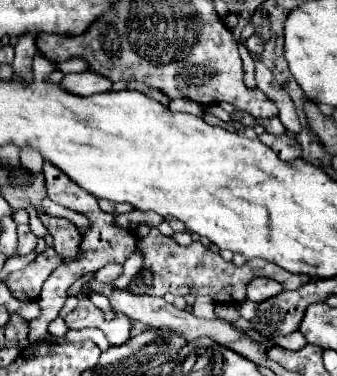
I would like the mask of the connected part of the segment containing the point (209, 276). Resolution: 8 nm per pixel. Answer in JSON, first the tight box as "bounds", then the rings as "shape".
{"bounds":[129,228,311,304],"shape":[[[151,228],[149,236],[145,236],[137,242],[137,248],[145,254],[143,270],[153,272],[153,284],[151,286],[145,286],[143,280],[139,284],[135,284],[135,282],[129,284],[129,290],[139,292],[139,294],[151,294],[151,296],[163,296],[167,292],[171,292],[175,296],[193,294],[193,296],[209,296],[217,304],[233,304],[233,302],[241,302],[245,298],[247,282],[257,278],[257,276],[273,278],[285,290],[297,290],[311,280],[309,276],[291,274],[291,272],[279,268],[275,262],[269,262],[263,258],[253,258],[253,260],[245,262],[243,266],[233,266],[233,262],[225,262],[219,256],[219,252],[205,248],[201,242],[193,242],[189,248],[183,248],[173,238],[163,236],[157,228]]]}

